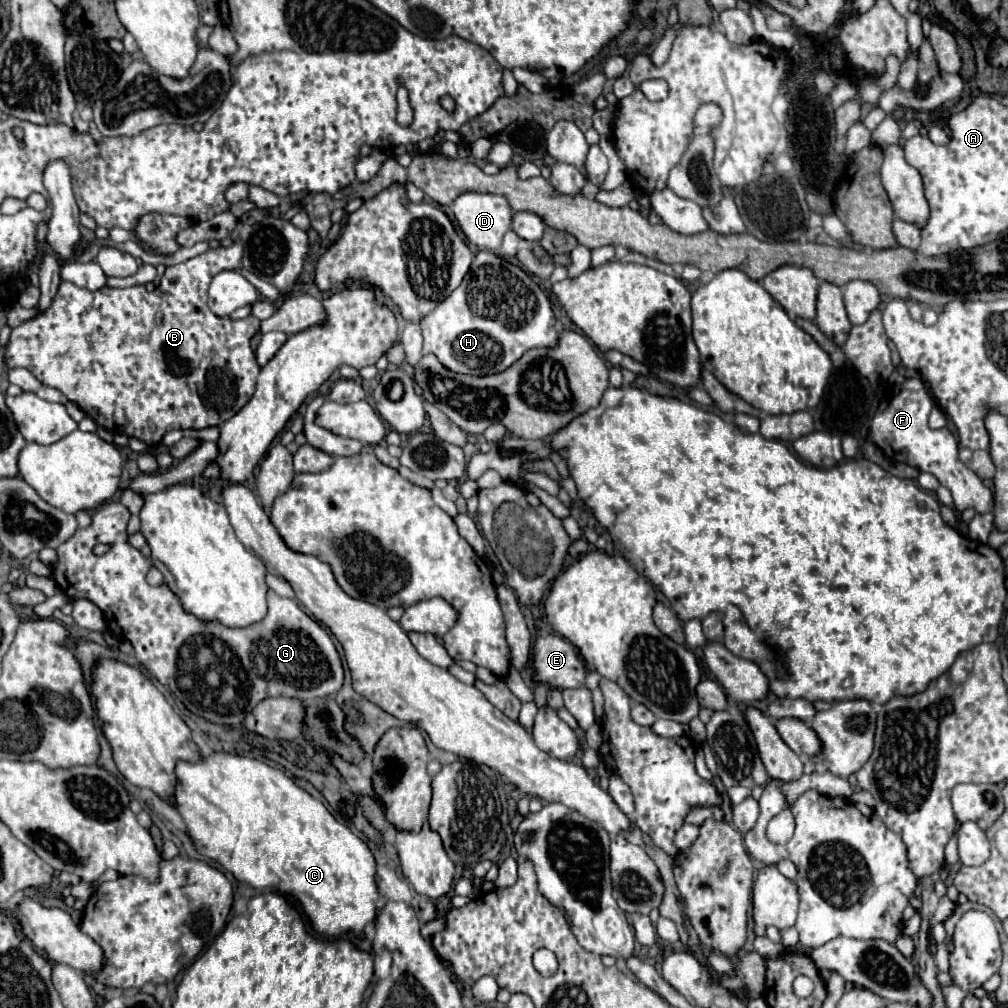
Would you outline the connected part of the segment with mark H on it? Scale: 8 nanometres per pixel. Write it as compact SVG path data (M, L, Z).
M480 250L462 284L422 322L424 350L456 374L488 376L510 368L530 348L552 348L560 334L548 296L518 266Z

